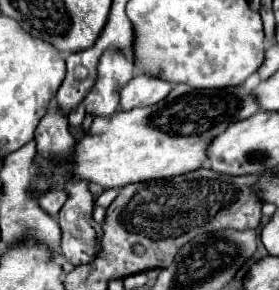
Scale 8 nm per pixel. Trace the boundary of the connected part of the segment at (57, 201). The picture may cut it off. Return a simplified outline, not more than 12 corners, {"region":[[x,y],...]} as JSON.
{"region":[[55,188],[39,194],[39,206],[51,216],[65,204],[67,194]]}

